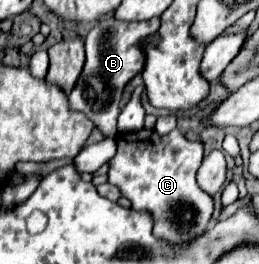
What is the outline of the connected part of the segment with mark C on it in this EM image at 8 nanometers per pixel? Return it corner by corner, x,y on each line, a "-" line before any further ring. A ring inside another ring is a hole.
146,128
140,132
120,134
116,142
118,152
110,160
108,182
120,188
122,196
132,202
134,210
152,212
156,220
156,236
172,244
186,244
200,236
210,222
214,208
214,200
196,184
196,172
204,158
202,142
190,142
178,130
160,138
154,130

